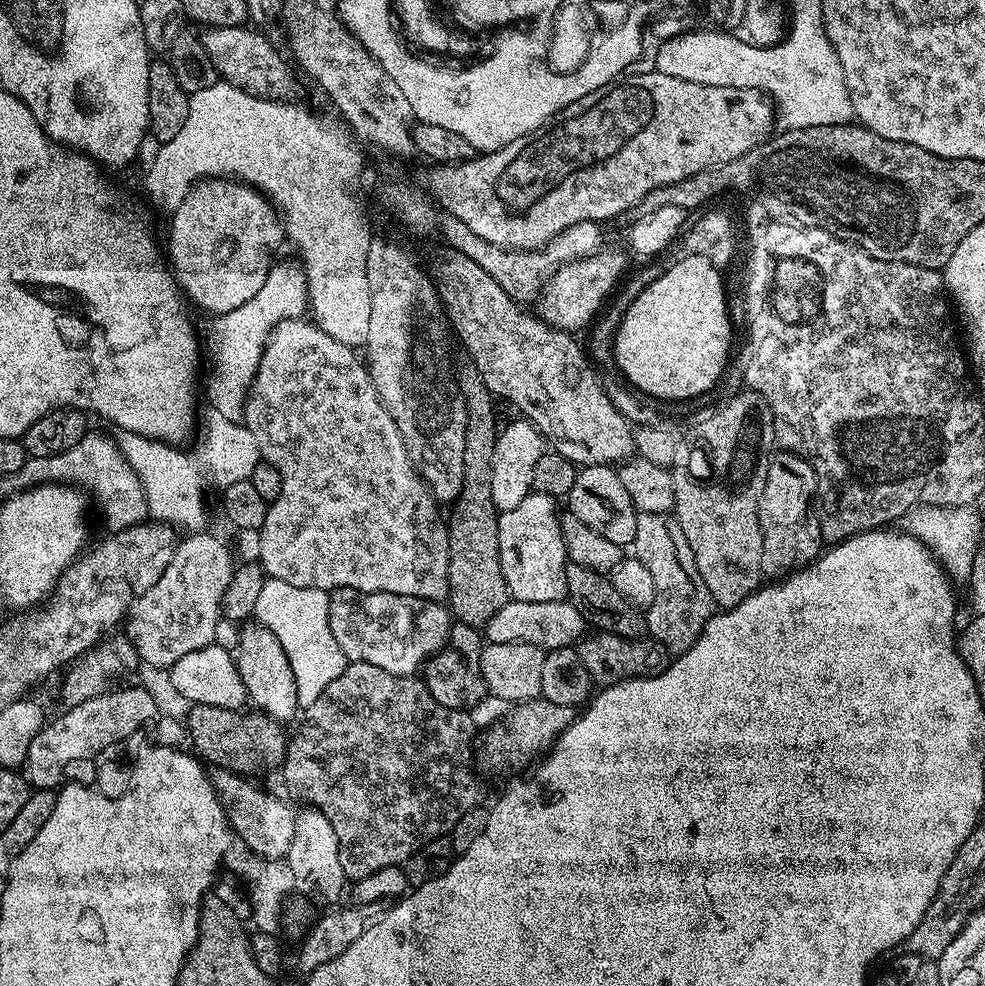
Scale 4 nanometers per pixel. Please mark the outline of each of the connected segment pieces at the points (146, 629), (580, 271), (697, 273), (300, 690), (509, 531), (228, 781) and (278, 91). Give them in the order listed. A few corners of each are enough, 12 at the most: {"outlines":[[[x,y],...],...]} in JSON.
{"outlines":[[[185,535],[128,607],[152,668],[213,643],[234,559]],[[604,246],[548,277],[540,319],[576,334],[597,319],[629,260]],[[681,255],[616,330],[618,372],[660,402],[720,380],[721,269]],[[265,579],[286,618],[297,702],[309,708],[350,663],[330,631],[329,593]],[[557,497],[499,513],[509,597],[568,595]],[[226,768],[210,775],[235,839],[283,861],[296,812]],[[205,27],[221,81],[287,101],[292,72],[262,33]]]}

